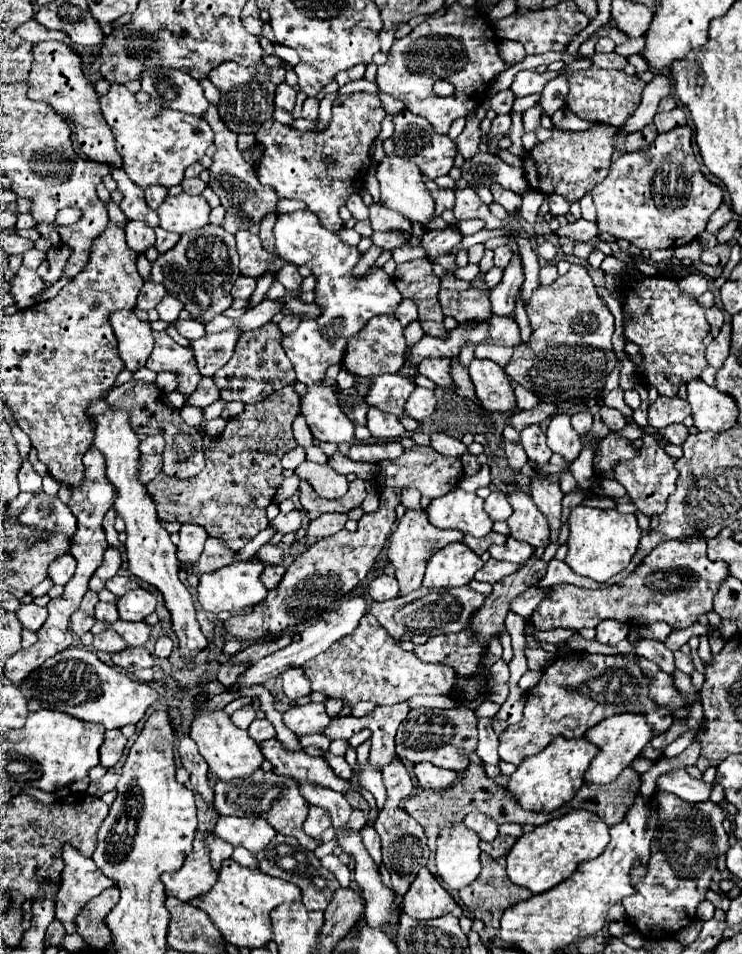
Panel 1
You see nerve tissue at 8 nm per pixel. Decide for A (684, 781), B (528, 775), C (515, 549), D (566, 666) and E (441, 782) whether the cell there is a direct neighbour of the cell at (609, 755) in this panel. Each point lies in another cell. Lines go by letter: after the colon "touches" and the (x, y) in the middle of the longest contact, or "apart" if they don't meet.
A: apart
B: touches (592, 758)
C: apart
D: touches (621, 713)
E: apart

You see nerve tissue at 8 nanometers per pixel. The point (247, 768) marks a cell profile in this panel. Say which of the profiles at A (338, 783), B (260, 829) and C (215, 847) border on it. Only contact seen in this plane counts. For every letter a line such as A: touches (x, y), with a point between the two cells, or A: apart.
A: touches (262, 752)
B: apart
C: apart

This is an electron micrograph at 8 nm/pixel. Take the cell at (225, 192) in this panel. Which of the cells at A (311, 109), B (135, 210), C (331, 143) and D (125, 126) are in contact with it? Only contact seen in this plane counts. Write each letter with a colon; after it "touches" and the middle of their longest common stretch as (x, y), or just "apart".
A: apart
B: apart
C: touches (266, 184)
D: touches (210, 127)

